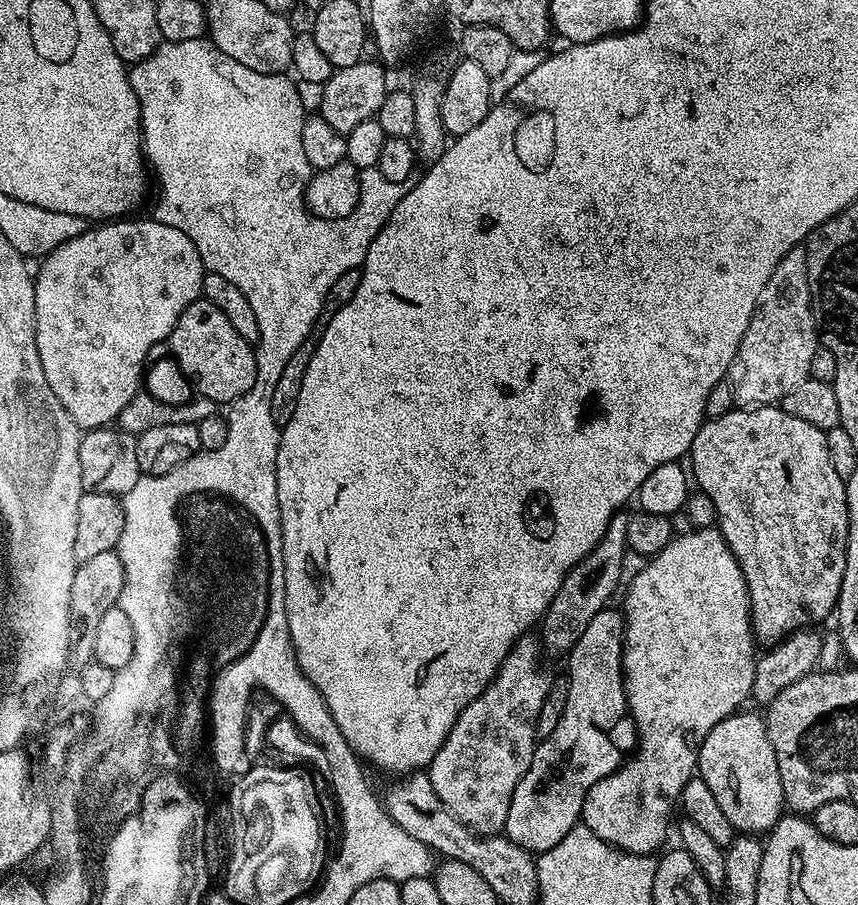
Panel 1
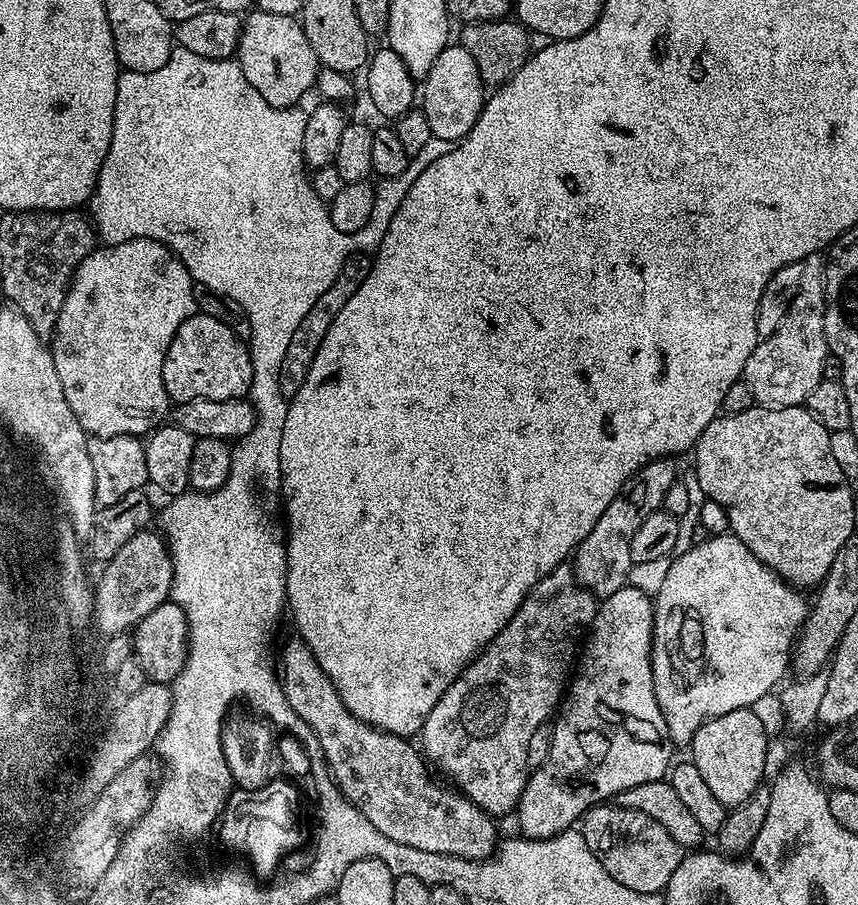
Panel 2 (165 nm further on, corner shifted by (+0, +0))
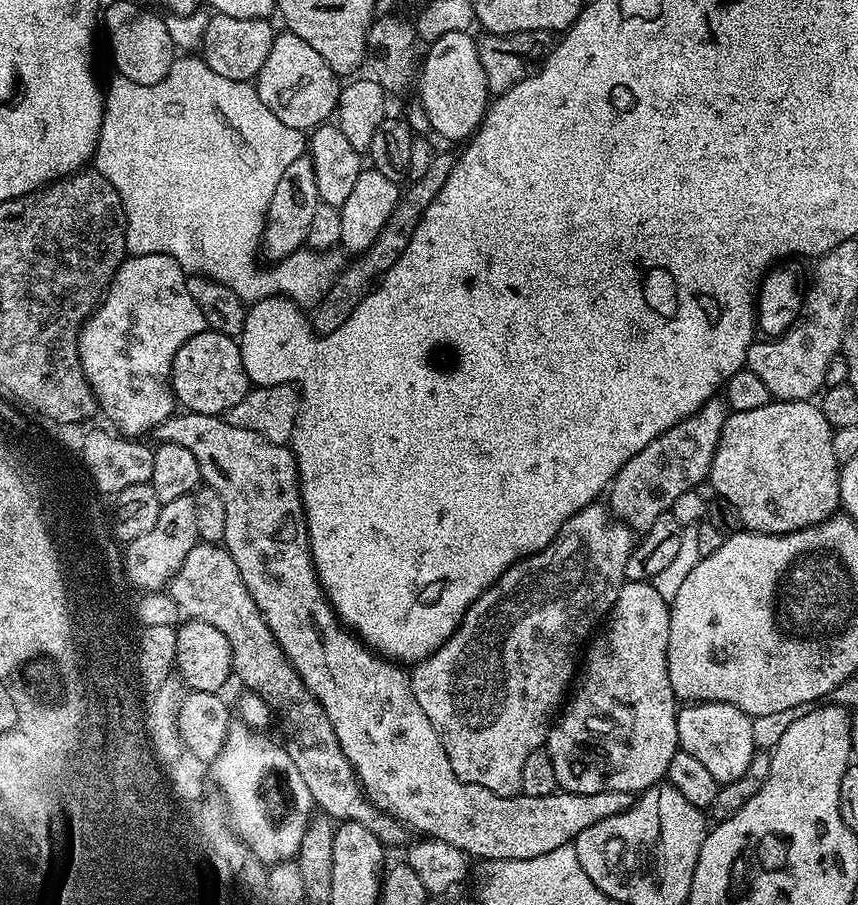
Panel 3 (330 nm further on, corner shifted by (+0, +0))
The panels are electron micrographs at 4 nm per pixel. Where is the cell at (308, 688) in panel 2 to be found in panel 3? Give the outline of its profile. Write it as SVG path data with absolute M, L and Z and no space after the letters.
M198 542L168 581L166 591L174 598L174 602L178 602L185 617L210 622L210 626L215 626L222 630L222 634L226 634L226 642L230 642L235 679L240 679L247 691L260 695L269 707L275 723L280 723L280 732L285 740L282 747L289 752L294 766L298 766L298 774L302 774L302 779L310 790L313 805L323 815L331 816L333 821L353 820L366 826L366 830L375 834L385 846L403 845L405 825L370 803L365 796L346 754L342 754L334 726L330 726L316 696L310 694L310 690L286 658L282 646L278 646L254 598L250 598L250 590L246 590L246 582L242 582L242 574L238 574L234 558L231 558L223 545Z

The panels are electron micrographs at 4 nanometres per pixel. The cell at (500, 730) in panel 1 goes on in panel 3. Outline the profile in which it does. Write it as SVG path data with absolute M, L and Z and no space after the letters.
M603 503L587 504L566 521L542 551L510 565L464 611L450 639L411 669L414 698L430 718L430 726L434 726L458 778L499 796L520 792L526 757L545 747L554 717L569 695L568 683L573 683L577 675L578 657L626 583L626 558L630 558L633 543L632 529L617 520Z

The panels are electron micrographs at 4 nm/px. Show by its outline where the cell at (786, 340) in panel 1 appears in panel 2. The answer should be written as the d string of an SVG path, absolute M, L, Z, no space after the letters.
M819 255L807 256L802 261L802 267L799 269L800 272L800 285L796 288L796 293L792 296L792 301L788 304L788 313L784 316L784 321L781 322L780 325L777 326L776 329L773 330L772 333L769 334L768 337L761 339L754 351L750 354L750 358L746 362L746 366L744 367L744 375L743 379L750 386L750 390L752 391L752 399L755 401L757 405L760 406L775 406L778 408L795 408L797 406L803 405L805 401L807 401L808 395L810 394L810 390L814 390L814 386L818 386L818 382L824 379L824 359L828 357L830 354L828 351L828 343L826 342L826 338L824 337L824 266L825 261L821 259Z

